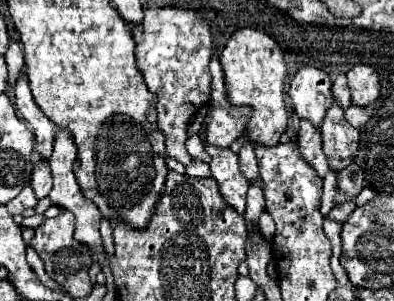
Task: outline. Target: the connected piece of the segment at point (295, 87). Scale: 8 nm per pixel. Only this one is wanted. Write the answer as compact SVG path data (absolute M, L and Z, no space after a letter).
M301 65L301 69L291 79L289 97L301 119L321 125L325 111L333 103L329 73L313 65Z

